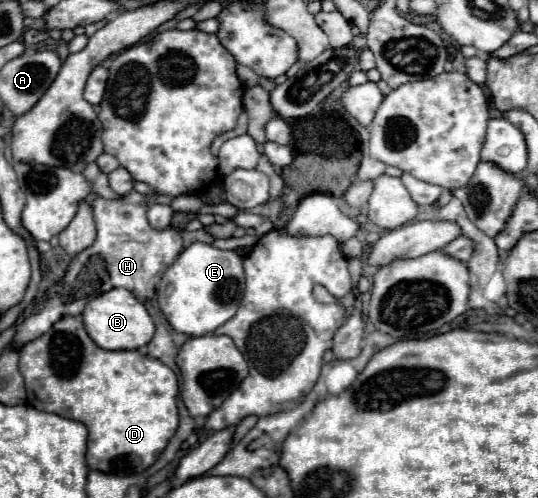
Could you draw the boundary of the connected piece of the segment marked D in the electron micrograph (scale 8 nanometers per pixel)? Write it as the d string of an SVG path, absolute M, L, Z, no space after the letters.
M66 316L58 320L46 334L20 348L20 374L26 382L28 404L36 410L54 412L82 422L88 428L88 452L86 462L92 470L116 472L120 476L140 474L150 468L158 454L166 448L168 440L178 428L178 378L160 360L142 356L138 350L110 352L94 344L84 330L82 318Z

